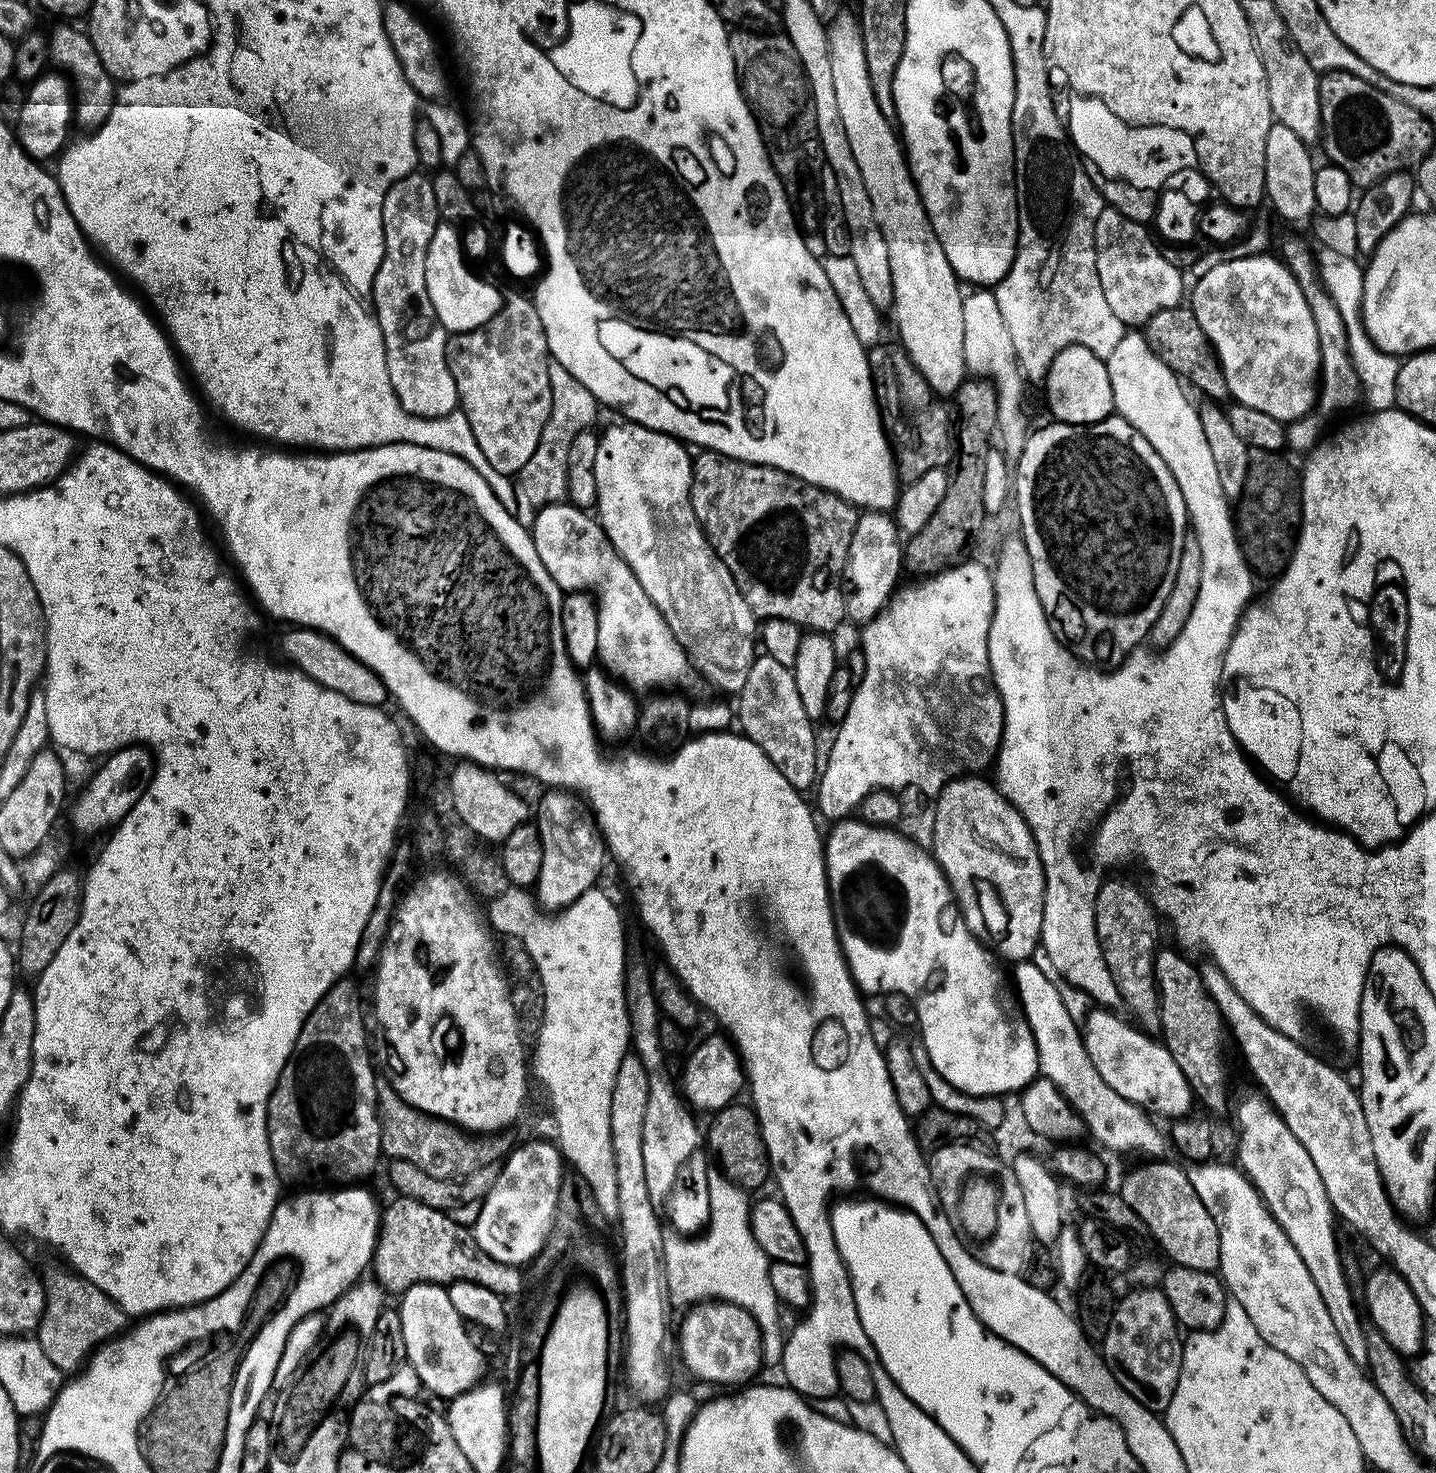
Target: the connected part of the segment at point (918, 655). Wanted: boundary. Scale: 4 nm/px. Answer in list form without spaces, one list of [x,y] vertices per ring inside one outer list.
[[[971,558],[965,559],[954,568],[946,568],[942,572],[933,572],[930,576],[917,579],[917,584],[909,588],[901,587],[888,601],[884,611],[878,613],[872,620],[863,625],[864,633],[860,636],[860,644],[864,647],[864,673],[859,673],[850,702],[850,710],[846,718],[835,729],[836,741],[828,752],[828,765],[823,765],[818,776],[815,807],[820,807],[821,817],[829,816],[829,821],[835,822],[853,815],[854,809],[867,801],[875,788],[921,788],[924,792],[935,794],[957,776],[980,774],[993,767],[996,755],[1000,753],[1000,743],[1004,733],[1004,707],[998,694],[996,684],[992,680],[990,658],[988,657],[988,635],[990,622],[996,605],[996,591],[992,585],[993,573],[988,572],[980,564],[975,564]]]

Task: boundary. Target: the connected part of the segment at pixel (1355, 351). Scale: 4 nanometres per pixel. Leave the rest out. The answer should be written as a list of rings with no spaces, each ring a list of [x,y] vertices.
[[[1320,246],[1315,249],[1316,271],[1320,283],[1330,294],[1334,306],[1338,306],[1338,314],[1342,314],[1342,326],[1346,326],[1346,342],[1350,362],[1354,366],[1354,374],[1360,383],[1360,394],[1363,403],[1369,404],[1372,412],[1384,412],[1387,408],[1397,407],[1396,391],[1398,390],[1398,374],[1401,357],[1392,356],[1376,346],[1366,330],[1364,320],[1360,317],[1362,310],[1362,294],[1364,293],[1364,268],[1356,256],[1338,254],[1334,250]]]

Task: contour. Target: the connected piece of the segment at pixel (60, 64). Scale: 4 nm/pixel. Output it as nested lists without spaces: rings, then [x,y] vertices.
[[[56,28],[50,32],[50,60],[57,69],[63,70],[70,77],[70,84],[74,89],[75,123],[85,124],[88,130],[103,124],[110,114],[118,88],[106,66],[102,66],[102,58],[98,58],[96,48],[92,45],[92,38],[87,31]]]

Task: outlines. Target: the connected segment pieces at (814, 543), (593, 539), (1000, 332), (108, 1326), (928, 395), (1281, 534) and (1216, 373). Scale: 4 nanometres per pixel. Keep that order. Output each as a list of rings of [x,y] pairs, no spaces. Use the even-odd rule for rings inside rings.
[[[704,450],[699,455],[692,462],[692,509],[708,538],[708,544],[720,555],[722,562],[726,562],[753,616],[761,621],[784,618],[799,624],[804,630],[835,633],[835,628],[846,620],[846,588],[842,581],[848,567],[848,551],[856,525],[857,509],[833,492],[807,484],[797,476],[777,468],[735,460],[721,452]],[[759,524],[768,528],[772,537],[761,538],[764,552],[756,556],[756,527]]]
[[[568,502],[548,505],[539,509],[535,515],[534,524],[530,526],[532,540],[555,584],[562,590],[596,588],[596,654],[604,671],[636,694],[694,687],[698,673],[692,661],[688,659],[678,638],[674,638],[658,606],[654,606],[646,590],[642,590],[635,570],[616,554],[616,548],[610,542],[605,543],[604,548],[604,556],[608,560],[602,561],[604,535],[599,521]]]
[[[972,290],[965,295],[962,302],[962,334],[964,335],[964,357],[969,373],[988,380],[996,387],[998,398],[998,418],[996,426],[998,436],[1004,439],[1002,451],[1009,458],[1019,457],[1028,441],[1030,427],[1024,420],[1022,402],[1026,381],[1020,364],[1016,361],[1014,338],[1010,338],[1010,324],[1002,318],[998,310],[998,298],[992,290]]]
[[[67,1271],[43,1277],[44,1313],[34,1339],[42,1346],[42,1354],[54,1362],[61,1374],[76,1374],[101,1344],[108,1343],[129,1327],[130,1317],[90,1281],[75,1271]]]
[[[873,344],[867,354],[876,405],[880,408],[880,420],[884,423],[884,435],[888,437],[899,483],[914,482],[935,468],[947,469],[954,443],[950,435],[949,405],[947,408],[944,405],[947,403],[922,378],[903,344]]]
[[[1261,448],[1251,449],[1248,453],[1248,473],[1240,499],[1234,508],[1234,527],[1238,533],[1240,551],[1245,560],[1257,573],[1265,572],[1271,578],[1279,577],[1288,565],[1288,558],[1294,547],[1294,537],[1302,519],[1302,501],[1300,498],[1301,481],[1292,473],[1292,468],[1283,460],[1280,452],[1267,452]]]
[[[1177,306],[1158,310],[1158,314],[1154,314],[1154,318],[1150,318],[1148,323],[1143,325],[1142,335],[1149,346],[1160,353],[1172,372],[1185,381],[1192,380],[1194,387],[1201,388],[1208,395],[1205,397],[1228,396],[1226,378],[1222,374],[1219,362],[1216,361],[1216,352],[1210,346],[1206,334],[1202,334],[1202,326],[1198,326],[1198,318],[1193,314],[1191,307]]]

